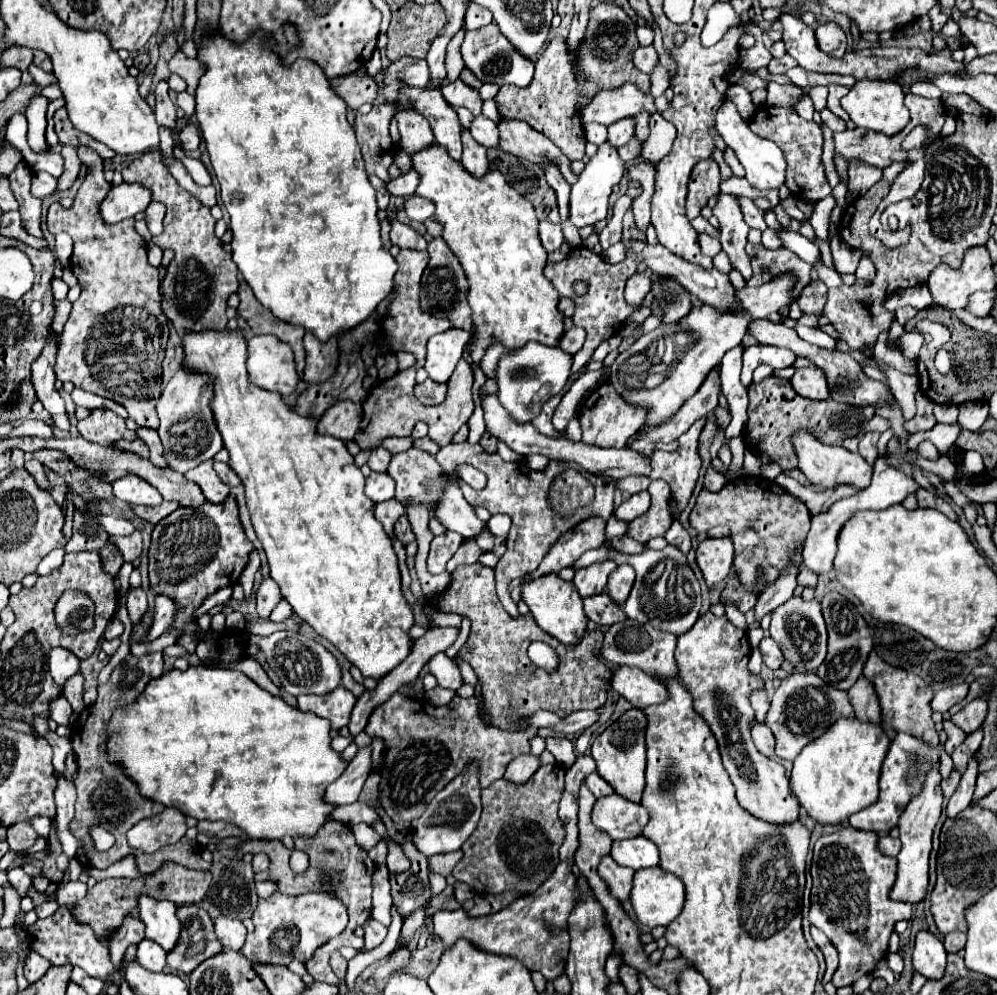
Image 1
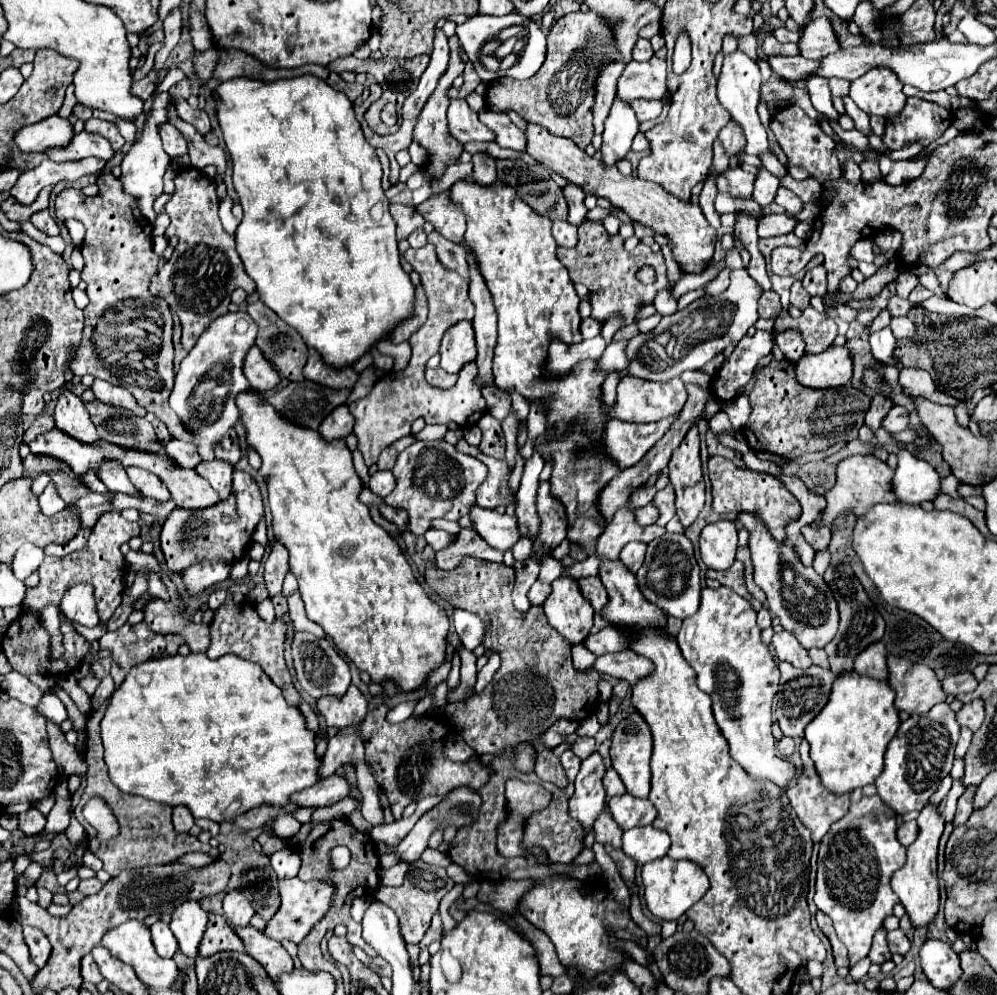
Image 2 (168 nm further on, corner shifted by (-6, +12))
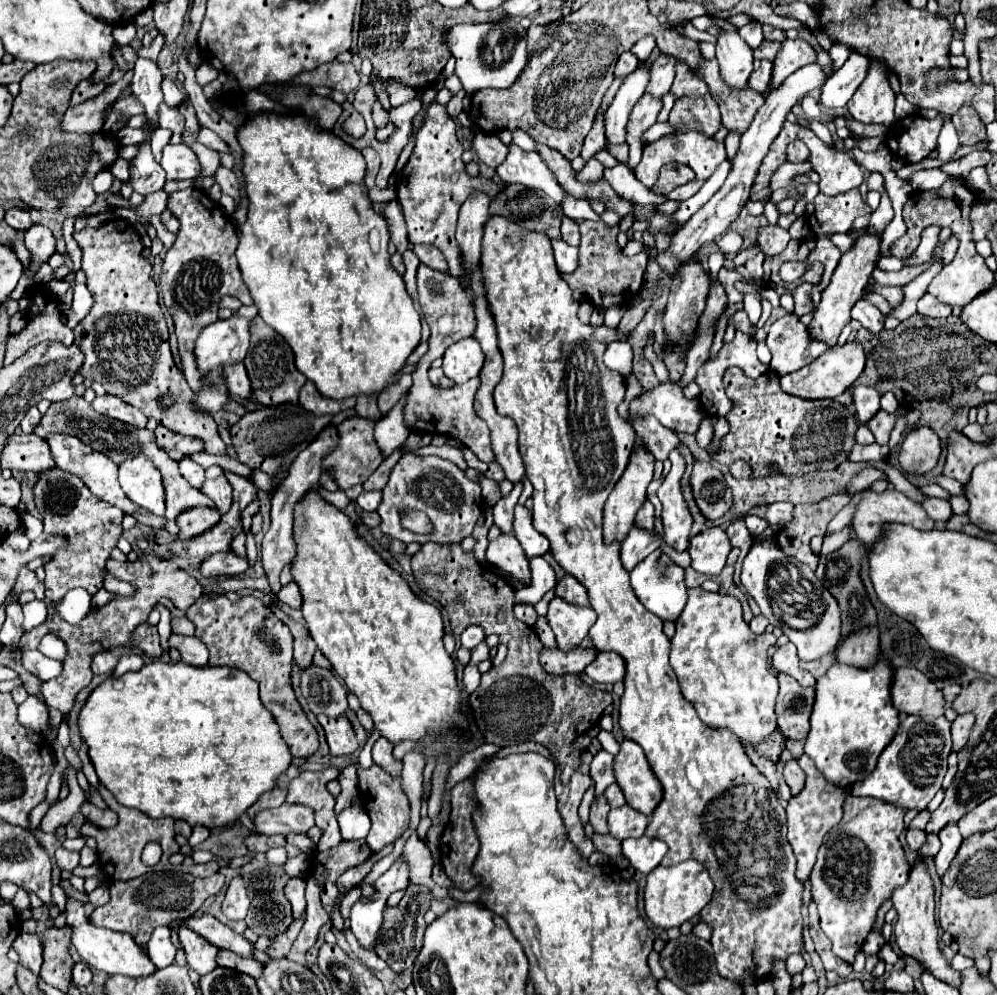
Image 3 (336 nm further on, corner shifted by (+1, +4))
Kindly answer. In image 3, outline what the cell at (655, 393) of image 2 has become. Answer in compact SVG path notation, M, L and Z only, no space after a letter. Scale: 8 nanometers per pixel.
M662 383L652 391L646 391L640 399L630 405L632 417L654 415L664 427L676 433L696 435L700 421L706 417L700 409L700 401L690 401L684 397L680 385Z

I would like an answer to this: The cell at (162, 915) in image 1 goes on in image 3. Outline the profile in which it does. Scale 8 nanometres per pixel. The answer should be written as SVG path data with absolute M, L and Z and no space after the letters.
M180 929L178 931L180 935L180 943L182 943L182 949L186 951L186 959L188 959L188 965L204 975L204 973L210 973L212 969L218 967L216 963L216 953L218 953L218 947L210 945L208 941L204 941L204 937L198 937L194 931L190 929Z

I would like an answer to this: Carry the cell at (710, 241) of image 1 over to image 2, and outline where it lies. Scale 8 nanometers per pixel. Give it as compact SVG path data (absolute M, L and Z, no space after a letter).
M527 123L525 129L527 135L527 153L539 161L541 165L561 173L567 181L579 185L581 189L595 193L597 197L605 197L613 203L613 207L623 209L633 221L639 221L653 231L667 237L667 243L673 251L675 261L681 267L681 273L701 273L713 257L717 231L707 223L703 211L695 203L683 203L677 197L671 197L663 187L651 181L643 181L639 177L623 177L617 167L603 167L597 159L589 157L583 149L579 149L571 139L557 137L549 131L545 131L541 125Z

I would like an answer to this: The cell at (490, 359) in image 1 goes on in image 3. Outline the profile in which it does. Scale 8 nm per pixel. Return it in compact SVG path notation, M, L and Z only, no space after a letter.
M516 483L514 489L510 491L510 495L502 497L494 507L492 507L492 515L494 515L494 525L502 531L502 535L512 533L512 521L514 521L514 507L518 503L518 497L522 493L522 485Z

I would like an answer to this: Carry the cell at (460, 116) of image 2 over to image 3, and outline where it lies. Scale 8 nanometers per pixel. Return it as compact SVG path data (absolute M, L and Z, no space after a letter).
M476 133L472 145L474 145L474 151L476 151L478 159L492 169L496 169L508 155L508 147L498 139L498 135Z

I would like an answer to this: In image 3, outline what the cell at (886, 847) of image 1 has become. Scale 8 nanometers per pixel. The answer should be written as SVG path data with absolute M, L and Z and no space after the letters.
M908 829L908 831L906 831L906 841L908 841L908 847L910 847L912 851L918 851L918 849L924 845L924 841L926 841L926 831Z

